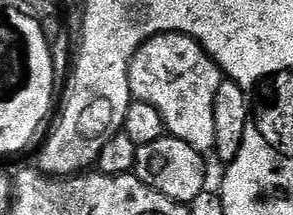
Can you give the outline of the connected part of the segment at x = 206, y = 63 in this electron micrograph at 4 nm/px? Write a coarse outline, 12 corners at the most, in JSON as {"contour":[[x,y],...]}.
{"contour":[[193,38],[138,47],[128,92],[210,154],[218,63]]}

